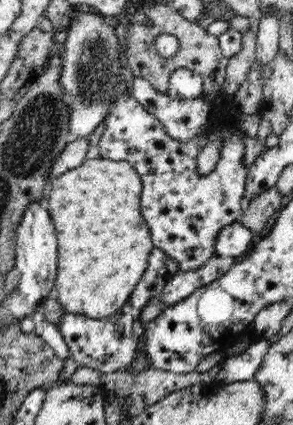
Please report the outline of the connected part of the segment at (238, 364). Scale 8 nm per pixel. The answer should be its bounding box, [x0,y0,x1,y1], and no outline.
[217,338,271,384]

